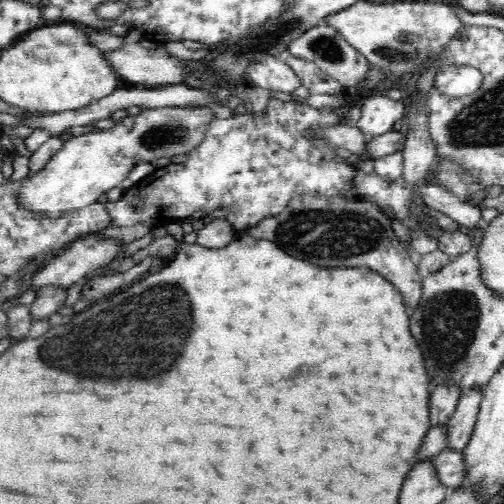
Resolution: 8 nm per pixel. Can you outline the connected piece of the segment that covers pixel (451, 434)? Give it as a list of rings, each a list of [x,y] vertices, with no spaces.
[[[468,390],[466,394],[460,396],[458,408],[450,418],[450,422],[446,424],[446,450],[464,452],[478,422],[482,396],[484,392],[480,390]]]

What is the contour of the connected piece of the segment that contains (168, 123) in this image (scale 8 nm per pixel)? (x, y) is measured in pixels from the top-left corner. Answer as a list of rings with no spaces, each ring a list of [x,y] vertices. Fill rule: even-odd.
[[[184,106],[184,108],[142,108],[138,116],[128,116],[116,122],[110,130],[94,130],[78,138],[70,138],[64,148],[54,154],[54,158],[36,174],[30,174],[20,182],[18,204],[24,212],[38,220],[56,220],[74,210],[98,204],[98,198],[122,186],[130,172],[142,164],[162,158],[176,158],[180,154],[190,154],[206,138],[206,122],[214,112],[210,106]]]

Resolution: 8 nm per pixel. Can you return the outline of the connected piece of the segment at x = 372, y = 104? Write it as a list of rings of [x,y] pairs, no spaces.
[[[388,96],[366,98],[364,106],[360,108],[362,108],[362,118],[358,122],[358,128],[364,136],[370,138],[390,134],[394,122],[406,118],[404,100],[390,100]]]

